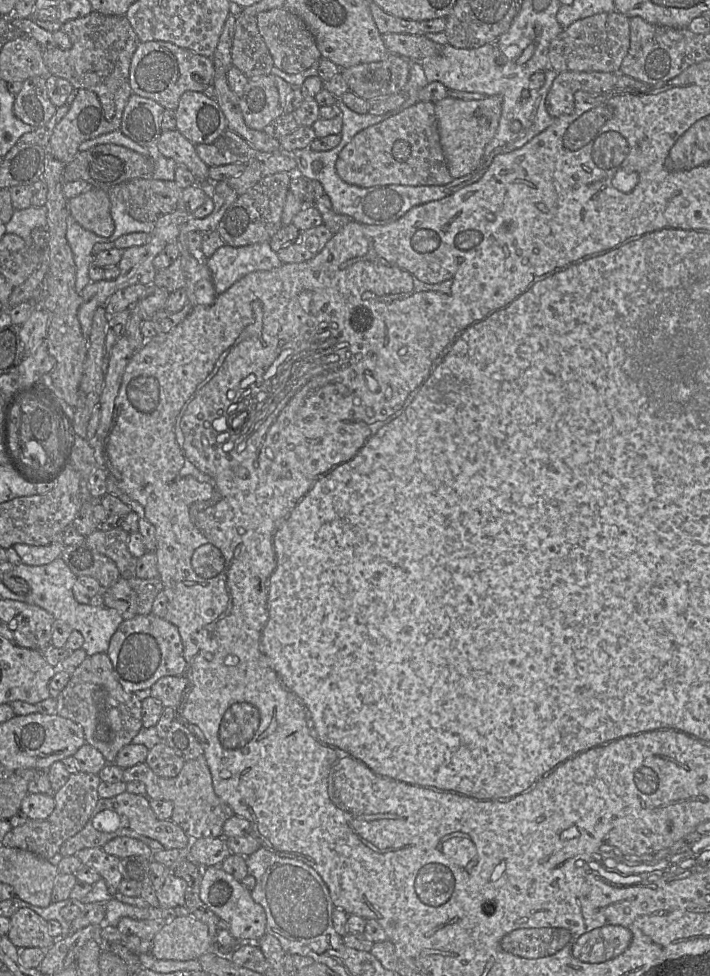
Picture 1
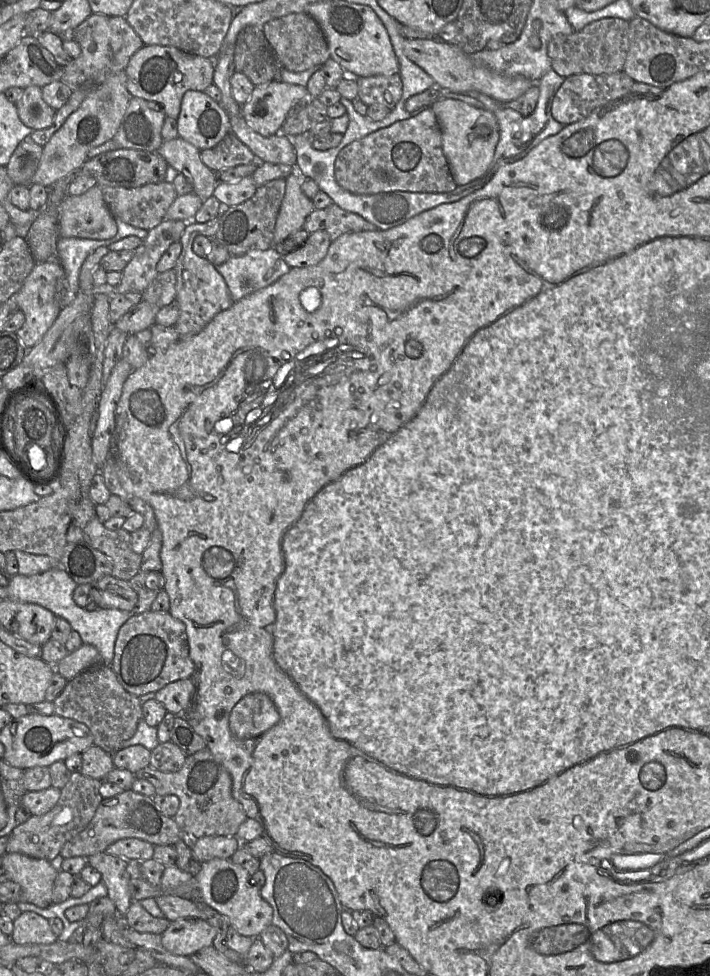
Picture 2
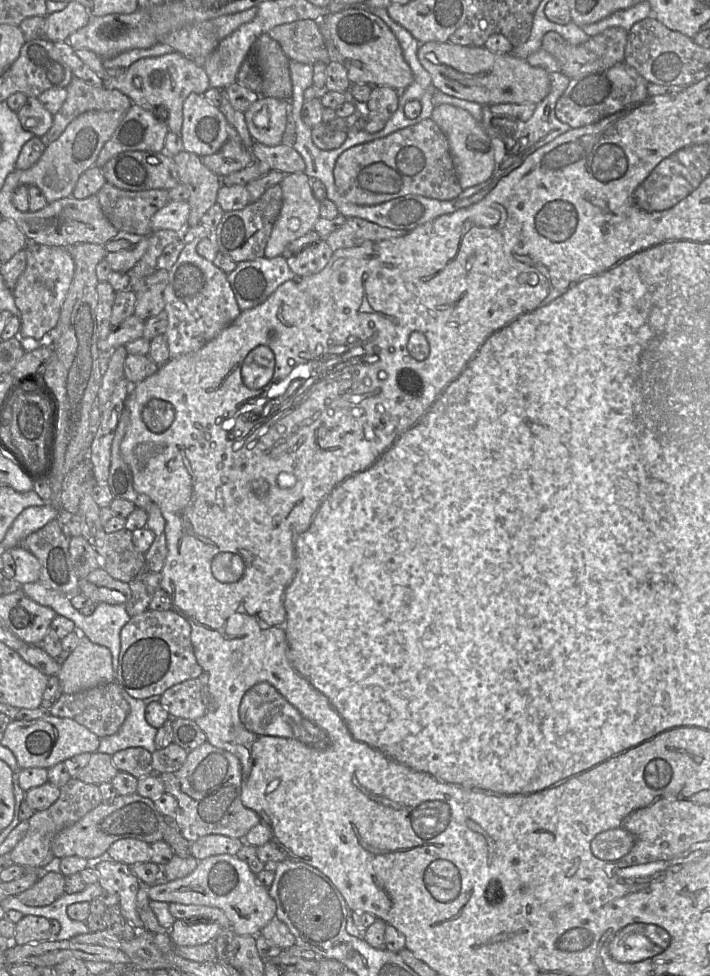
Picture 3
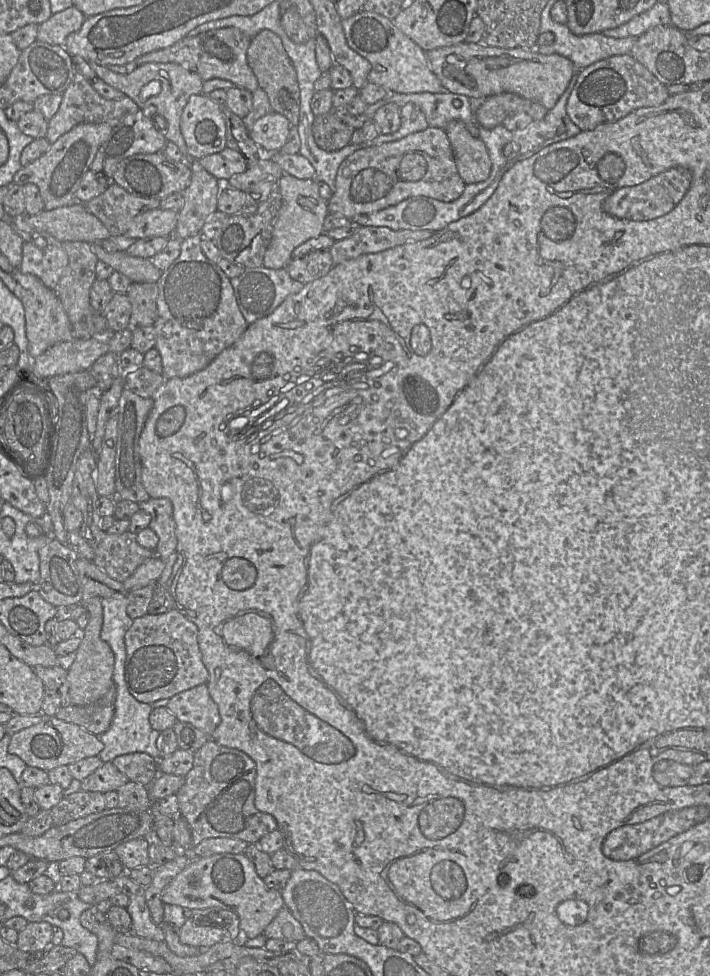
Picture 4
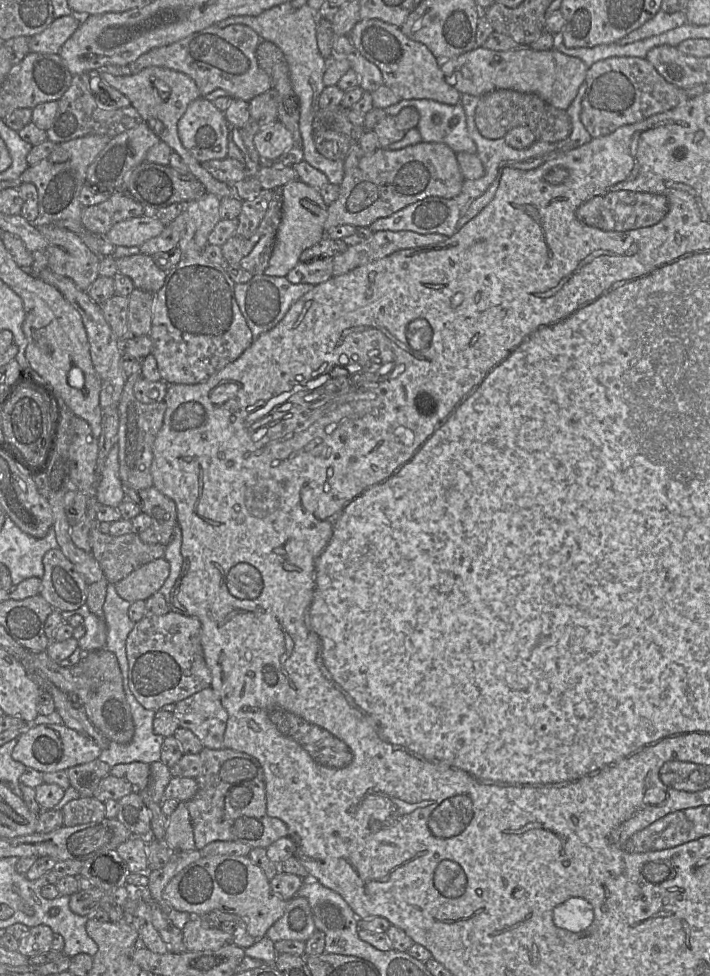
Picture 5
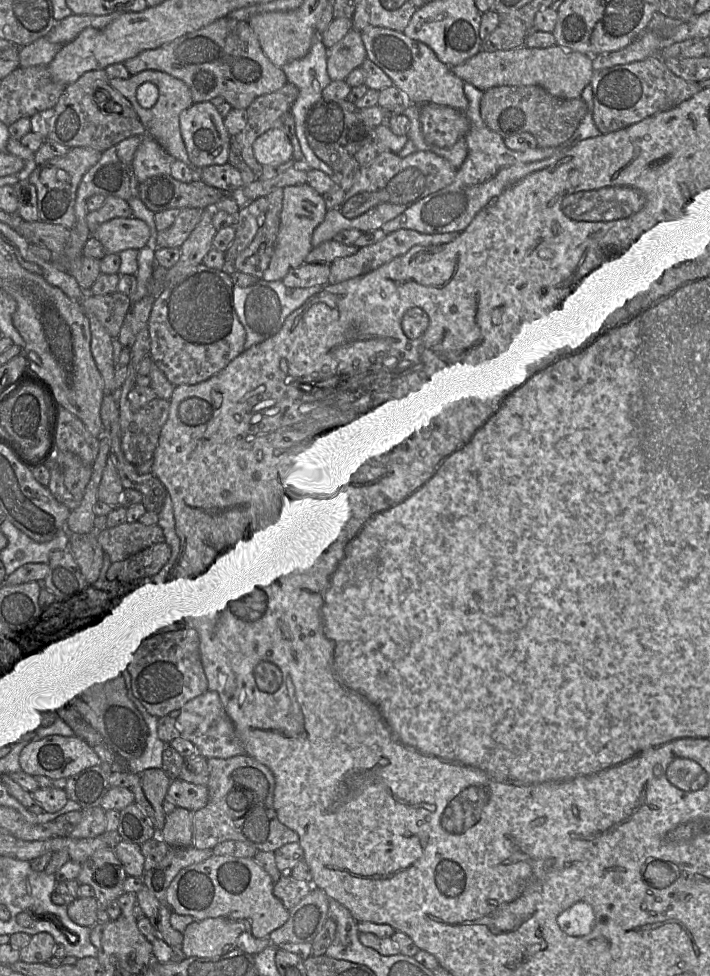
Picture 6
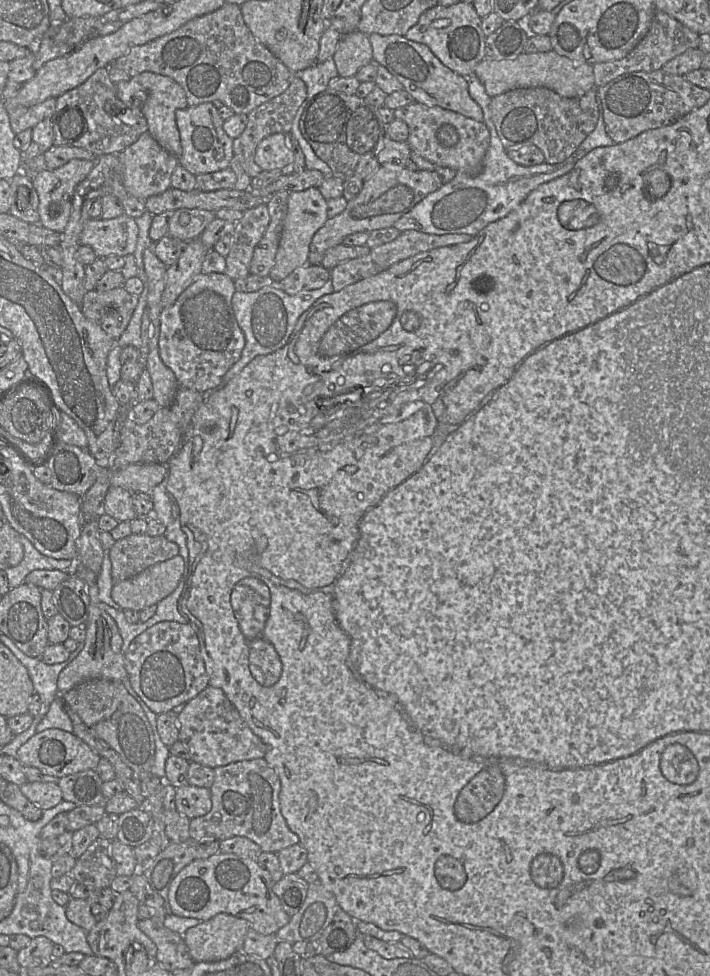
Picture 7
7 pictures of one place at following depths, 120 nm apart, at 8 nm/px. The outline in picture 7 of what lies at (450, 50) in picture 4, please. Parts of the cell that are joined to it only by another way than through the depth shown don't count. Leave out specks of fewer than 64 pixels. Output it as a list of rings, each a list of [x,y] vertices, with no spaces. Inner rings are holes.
[[[554,50],[536,53],[523,51],[514,58],[503,60],[484,58],[475,66],[473,75],[483,84],[491,98],[516,88],[537,86],[547,87],[560,96],[572,98],[583,96],[595,87],[593,65],[574,62]]]

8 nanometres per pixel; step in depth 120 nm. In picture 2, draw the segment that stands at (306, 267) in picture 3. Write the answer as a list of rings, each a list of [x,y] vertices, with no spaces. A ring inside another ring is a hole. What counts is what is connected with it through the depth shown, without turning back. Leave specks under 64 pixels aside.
[[[325,229],[315,231],[309,235],[303,245],[285,254],[284,260],[291,268],[317,265],[326,256],[331,242]]]

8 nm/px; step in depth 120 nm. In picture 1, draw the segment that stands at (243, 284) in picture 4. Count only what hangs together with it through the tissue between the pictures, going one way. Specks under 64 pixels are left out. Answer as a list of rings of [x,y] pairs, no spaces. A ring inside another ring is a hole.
[[[262,242],[240,247],[225,244],[206,259],[206,264],[211,271],[215,291],[219,295],[247,274],[278,268],[283,262],[279,259],[278,254],[271,249],[269,242]]]

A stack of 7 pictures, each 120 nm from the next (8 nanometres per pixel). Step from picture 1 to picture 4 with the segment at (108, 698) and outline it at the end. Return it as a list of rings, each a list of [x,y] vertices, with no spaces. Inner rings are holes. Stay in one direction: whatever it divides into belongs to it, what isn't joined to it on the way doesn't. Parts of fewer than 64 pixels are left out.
[[[95,702],[86,706],[62,706],[57,710],[55,717],[76,724],[94,735],[101,735],[110,728],[114,715],[114,704]]]

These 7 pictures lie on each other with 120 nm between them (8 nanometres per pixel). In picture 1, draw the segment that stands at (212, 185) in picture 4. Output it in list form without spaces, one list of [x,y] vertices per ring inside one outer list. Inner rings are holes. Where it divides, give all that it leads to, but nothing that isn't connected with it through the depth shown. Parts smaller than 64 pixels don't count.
[[[177,129],[162,131],[154,149],[166,158],[185,166],[199,182],[209,180],[209,167],[198,156],[195,145],[187,140]]]

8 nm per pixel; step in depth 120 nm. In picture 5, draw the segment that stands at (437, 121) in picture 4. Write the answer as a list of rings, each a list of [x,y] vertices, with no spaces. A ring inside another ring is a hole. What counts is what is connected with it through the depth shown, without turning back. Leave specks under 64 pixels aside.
[[[408,99],[381,109],[387,115],[395,117],[405,107],[413,107],[419,113],[416,128],[422,142],[443,143],[455,153],[477,152],[467,130],[466,115],[461,103],[447,105],[430,99]],[[435,115],[441,119],[439,124],[433,122]]]

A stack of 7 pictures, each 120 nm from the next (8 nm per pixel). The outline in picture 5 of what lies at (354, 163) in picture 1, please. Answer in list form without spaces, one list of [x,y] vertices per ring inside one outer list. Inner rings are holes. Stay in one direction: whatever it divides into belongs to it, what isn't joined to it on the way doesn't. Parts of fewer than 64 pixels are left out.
[[[420,142],[400,150],[387,150],[379,147],[373,153],[363,155],[358,165],[345,172],[340,184],[337,199],[328,206],[328,215],[324,223],[324,236],[327,231],[340,225],[369,227],[374,221],[385,218],[393,213],[427,197],[454,198],[463,186],[456,153],[443,143]]]

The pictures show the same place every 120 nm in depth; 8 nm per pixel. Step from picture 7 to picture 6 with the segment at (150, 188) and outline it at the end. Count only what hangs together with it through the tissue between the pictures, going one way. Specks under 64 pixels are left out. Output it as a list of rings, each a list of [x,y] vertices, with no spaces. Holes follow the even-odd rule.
[[[149,135],[142,142],[133,157],[133,169],[138,182],[163,174],[171,174],[171,166],[176,159]]]

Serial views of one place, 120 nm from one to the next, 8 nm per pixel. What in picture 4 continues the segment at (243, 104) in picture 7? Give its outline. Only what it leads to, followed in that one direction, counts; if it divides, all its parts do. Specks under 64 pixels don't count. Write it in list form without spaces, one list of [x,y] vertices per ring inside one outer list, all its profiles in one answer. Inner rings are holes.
[[[222,28],[187,36],[174,45],[138,57],[134,66],[145,63],[175,63],[196,73],[203,80],[223,79],[253,93],[259,88],[256,76],[247,63],[251,38],[236,28]]]

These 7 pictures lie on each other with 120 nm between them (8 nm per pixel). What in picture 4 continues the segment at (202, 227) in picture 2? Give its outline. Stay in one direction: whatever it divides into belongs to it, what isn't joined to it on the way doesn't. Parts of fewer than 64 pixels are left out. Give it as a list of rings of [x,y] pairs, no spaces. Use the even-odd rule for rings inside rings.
[[[202,234],[182,240],[179,257],[162,272],[158,280],[157,319],[154,328],[157,333],[155,348],[159,351],[163,373],[166,379],[184,378],[206,368],[223,350],[232,346],[245,333],[249,324],[238,306],[229,277],[201,249]]]

